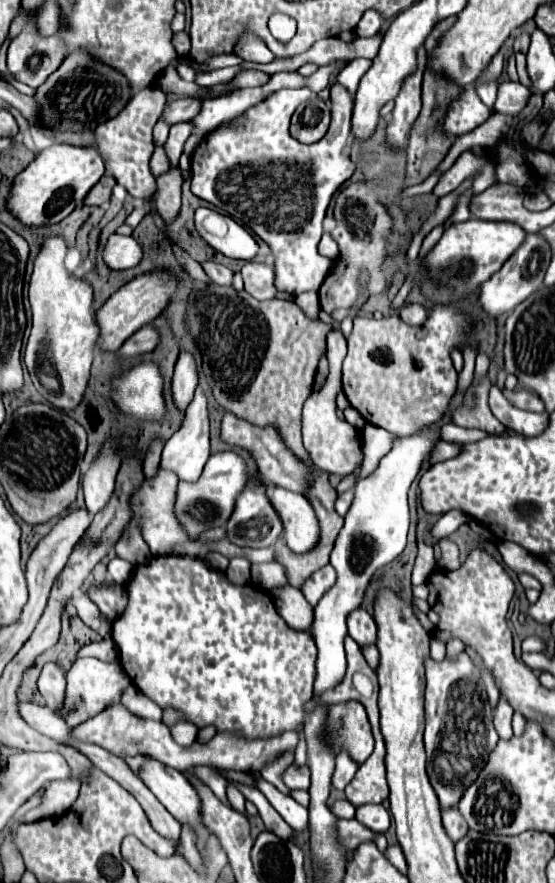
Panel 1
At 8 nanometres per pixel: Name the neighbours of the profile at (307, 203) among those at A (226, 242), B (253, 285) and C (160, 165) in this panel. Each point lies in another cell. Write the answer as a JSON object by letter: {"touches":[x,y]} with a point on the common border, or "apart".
{"A":{"touches":[234,219]},"B":{"touches":[274,280]},"C":"apart"}

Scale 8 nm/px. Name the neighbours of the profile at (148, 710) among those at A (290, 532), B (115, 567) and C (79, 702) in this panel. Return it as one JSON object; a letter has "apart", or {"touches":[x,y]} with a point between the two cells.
{"A":"apart","B":"apart","C":{"touches":[123,692]}}

